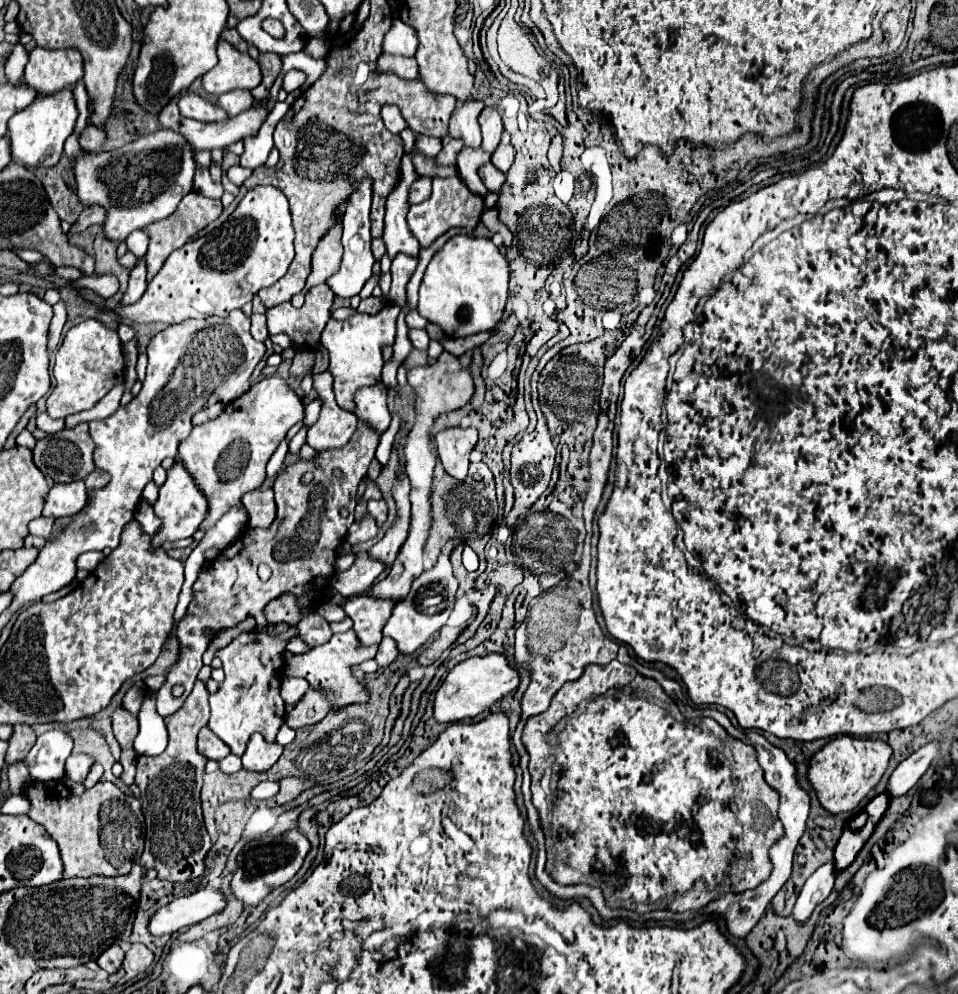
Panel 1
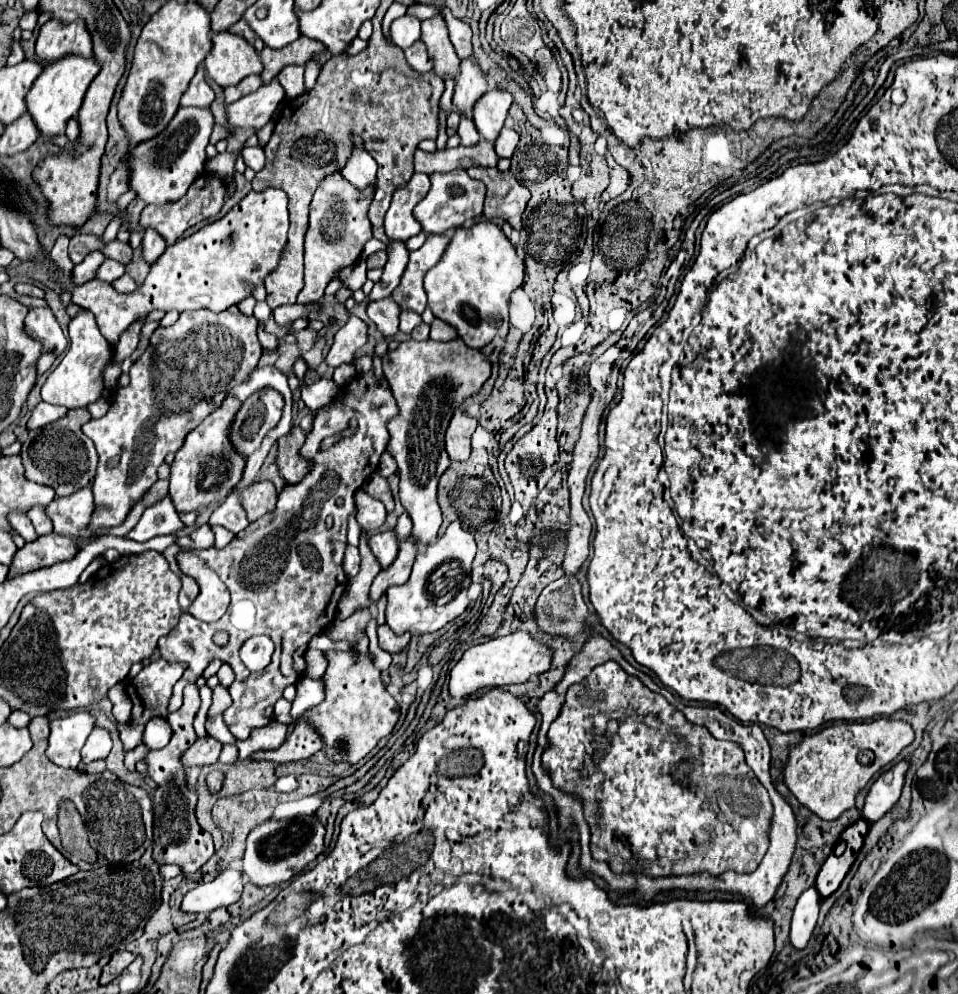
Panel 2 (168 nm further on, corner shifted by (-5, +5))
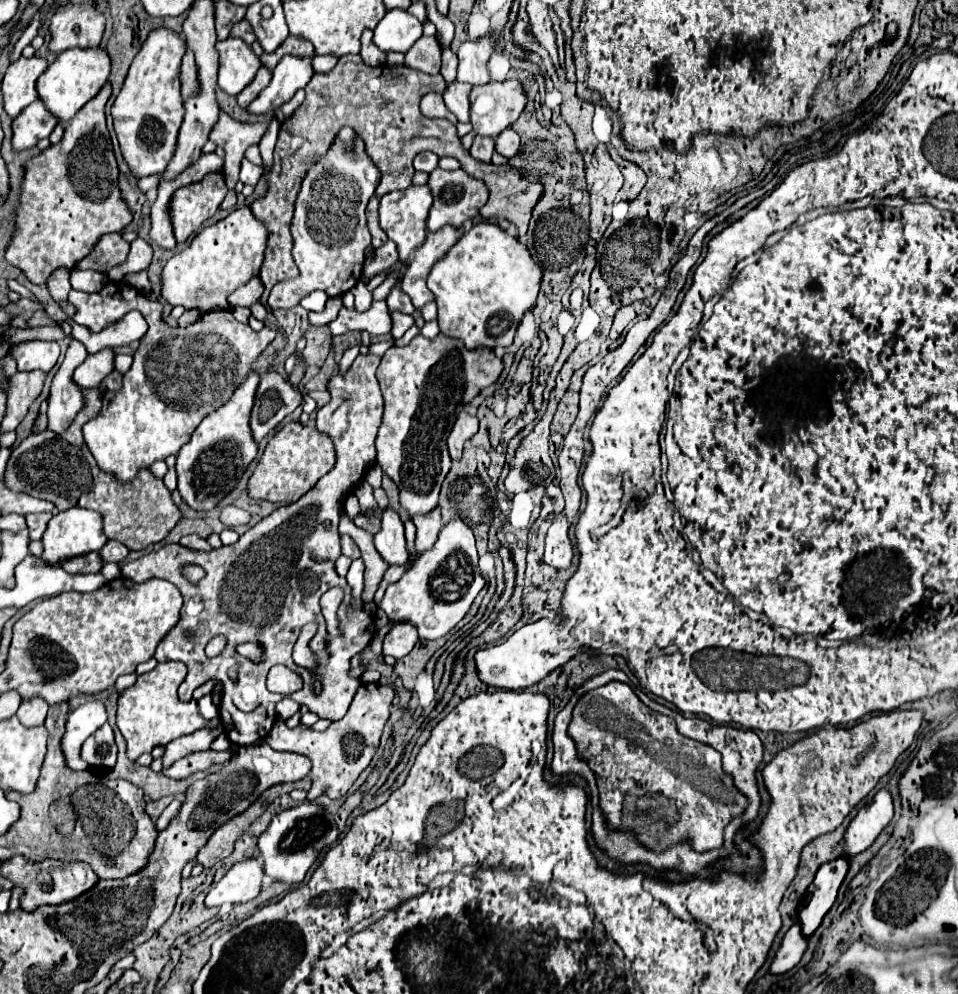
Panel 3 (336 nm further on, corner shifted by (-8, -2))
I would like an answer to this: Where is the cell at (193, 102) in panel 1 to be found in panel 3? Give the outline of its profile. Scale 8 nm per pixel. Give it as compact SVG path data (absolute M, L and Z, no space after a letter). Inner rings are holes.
M186 49L182 65L180 65L180 89L182 89L182 99L188 99L190 95L194 95L198 91L198 73L196 73L196 63L194 63L194 55L190 49Z

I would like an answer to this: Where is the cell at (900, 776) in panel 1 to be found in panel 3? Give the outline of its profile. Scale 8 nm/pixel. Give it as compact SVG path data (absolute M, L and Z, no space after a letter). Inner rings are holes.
M880 789L874 799L864 805L848 823L844 831L844 857L852 859L866 851L876 841L880 831L890 823L892 815L892 797L886 789Z

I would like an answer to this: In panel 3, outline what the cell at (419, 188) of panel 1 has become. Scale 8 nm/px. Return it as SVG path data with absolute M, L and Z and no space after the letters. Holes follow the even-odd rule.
M410 185L406 191L392 191L380 201L380 227L386 231L388 239L392 239L398 247L398 261L406 261L414 255L416 247L426 239L426 219L432 207L432 193L428 185Z

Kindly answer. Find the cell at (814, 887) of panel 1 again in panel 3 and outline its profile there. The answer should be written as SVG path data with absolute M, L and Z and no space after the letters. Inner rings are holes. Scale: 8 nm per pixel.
M796 923L796 925L790 927L788 933L784 935L782 945L780 945L780 949L776 951L776 955L774 955L772 963L770 963L768 973L772 973L772 975L782 975L782 973L790 971L790 969L802 959L802 955L804 955L804 951L806 951L806 945L808 945L808 939L802 935L800 925Z

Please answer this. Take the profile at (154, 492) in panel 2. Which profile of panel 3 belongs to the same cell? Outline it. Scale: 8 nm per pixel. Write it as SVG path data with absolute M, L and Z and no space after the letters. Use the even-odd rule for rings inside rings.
M72 507L68 511L62 511L62 513L54 515L48 521L48 529L42 535L42 543L44 543L42 559L48 561L50 565L58 565L62 561L68 561L68 559L78 557L78 555L84 555L84 553L100 551L104 547L104 543L106 543L106 537L102 533L102 519L92 509Z

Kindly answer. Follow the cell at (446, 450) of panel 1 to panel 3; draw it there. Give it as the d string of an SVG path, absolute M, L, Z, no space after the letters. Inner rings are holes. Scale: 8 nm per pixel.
M460 411L450 437L448 437L448 453L452 459L460 459L462 457L462 447L468 439L472 439L472 435L478 431L478 417L468 415L466 411Z

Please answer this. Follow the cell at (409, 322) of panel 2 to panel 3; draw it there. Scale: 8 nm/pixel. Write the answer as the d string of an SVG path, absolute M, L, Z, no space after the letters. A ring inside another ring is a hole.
M392 311L392 321L394 321L394 325L392 325L390 335L394 339L400 339L408 331L408 327L414 325L414 317L412 315L404 315L400 311Z

